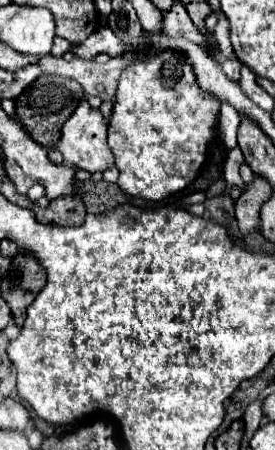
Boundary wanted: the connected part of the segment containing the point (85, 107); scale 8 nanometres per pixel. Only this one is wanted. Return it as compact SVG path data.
M80 101L76 111L72 113L72 117L62 125L62 139L56 147L64 155L64 165L78 167L88 173L98 173L98 171L102 173L102 171L110 169L114 165L114 157L106 143L106 129L108 129L108 125L106 125L106 119L102 117L102 113L98 109L92 109L86 101Z

